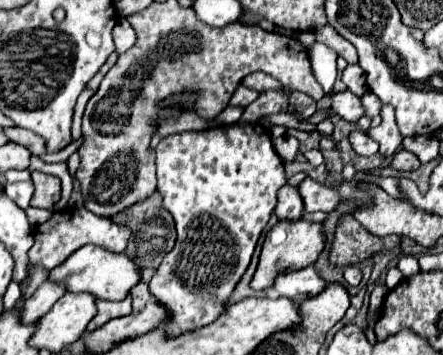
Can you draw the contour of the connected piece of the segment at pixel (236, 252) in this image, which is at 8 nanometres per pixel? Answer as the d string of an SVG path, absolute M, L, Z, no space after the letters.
M230 125L204 131L186 131L166 137L156 151L158 191L176 221L178 239L170 253L164 255L156 275L150 281L150 293L168 311L164 333L172 339L192 329L214 323L226 309L226 303L250 265L254 247L264 231L274 207L276 191L286 183L284 163L276 155L270 135L262 125Z

